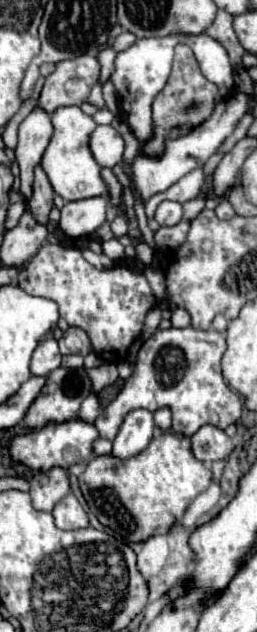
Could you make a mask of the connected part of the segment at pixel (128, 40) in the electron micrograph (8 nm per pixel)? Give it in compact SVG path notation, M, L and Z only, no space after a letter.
M123 31L123 33L121 33L117 39L115 39L115 43L113 43L113 49L115 49L115 51L123 51L125 47L131 47L131 45L135 43L135 39L137 39L137 37L135 37L133 33L129 33L129 31Z

